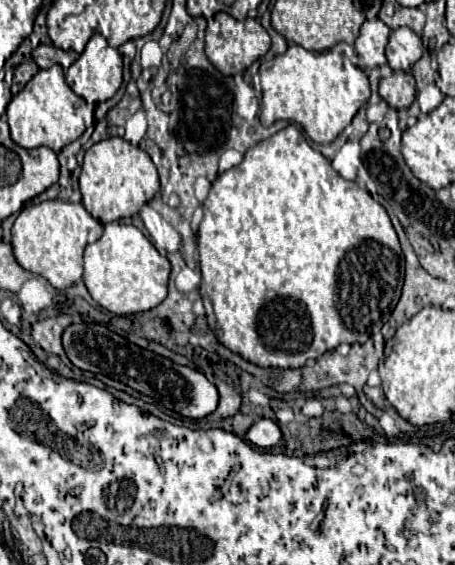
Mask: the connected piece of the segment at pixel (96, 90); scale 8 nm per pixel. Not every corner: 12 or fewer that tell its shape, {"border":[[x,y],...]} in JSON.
{"border":[[93,35],[65,81],[87,103],[121,87],[121,53]]}

